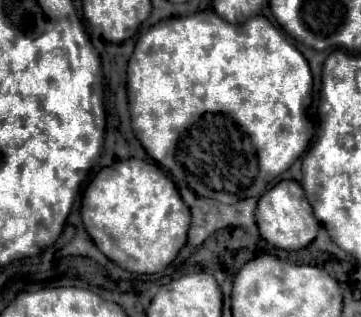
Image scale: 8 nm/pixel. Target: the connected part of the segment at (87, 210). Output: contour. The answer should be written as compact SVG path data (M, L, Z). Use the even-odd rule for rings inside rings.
M128 158L102 168L88 184L82 200L82 222L100 252L120 268L134 274L156 274L186 244L190 210L158 164Z

